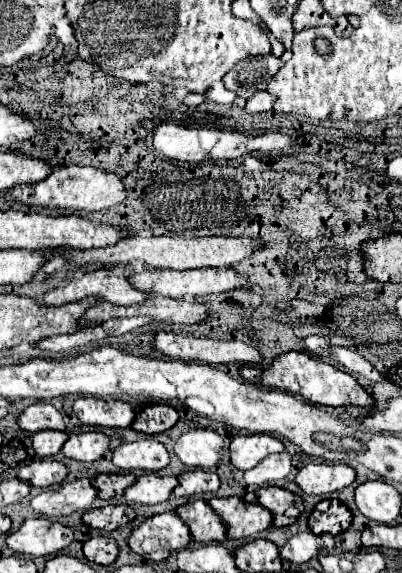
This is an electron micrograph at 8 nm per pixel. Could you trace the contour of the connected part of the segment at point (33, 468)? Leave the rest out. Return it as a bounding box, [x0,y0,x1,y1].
[17,460,67,488]

